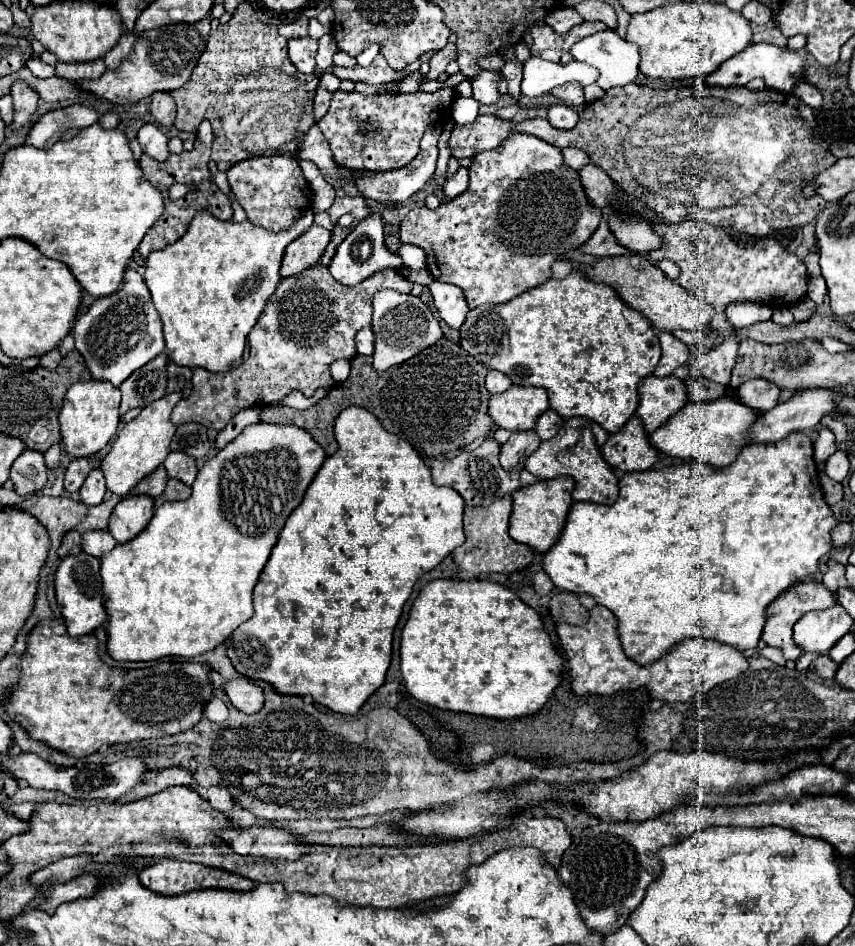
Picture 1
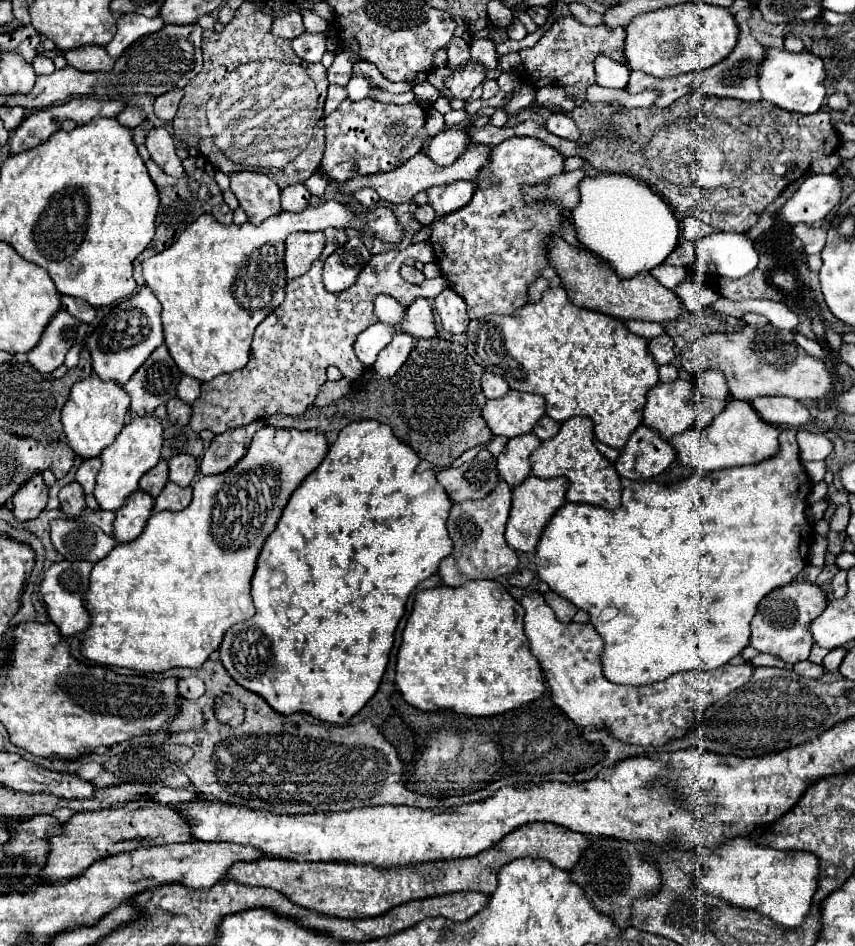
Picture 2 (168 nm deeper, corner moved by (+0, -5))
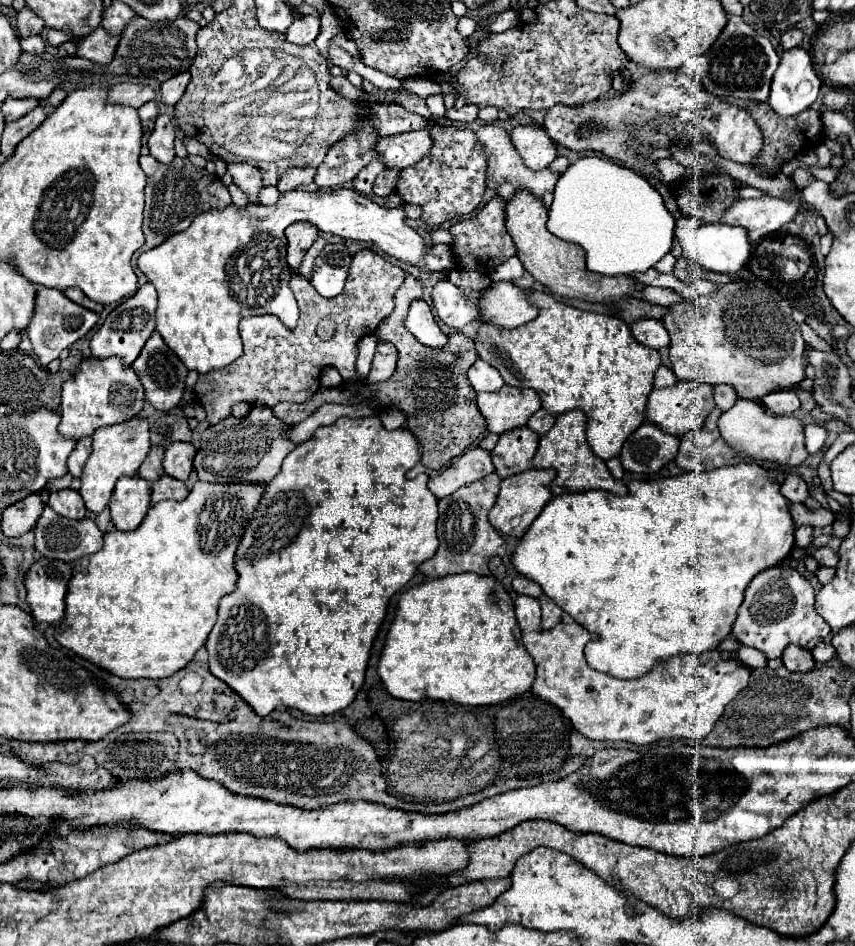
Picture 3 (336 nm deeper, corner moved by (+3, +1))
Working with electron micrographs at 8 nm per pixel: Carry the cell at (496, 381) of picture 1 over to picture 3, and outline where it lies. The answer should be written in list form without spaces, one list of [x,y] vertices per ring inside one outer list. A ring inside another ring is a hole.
[[[477,360],[477,362],[469,368],[467,378],[469,378],[471,386],[473,386],[477,392],[481,392],[481,390],[499,390],[499,388],[505,384],[503,378],[501,378],[501,374],[499,374],[493,366],[485,364],[483,360]]]

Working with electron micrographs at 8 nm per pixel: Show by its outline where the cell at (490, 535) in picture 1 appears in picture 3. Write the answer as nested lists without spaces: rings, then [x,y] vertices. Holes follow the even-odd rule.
[[[489,474],[485,476],[485,480],[459,488],[455,494],[439,500],[437,536],[441,544],[437,554],[419,566],[419,570],[427,578],[443,578],[447,574],[461,574],[461,572],[489,574],[489,560],[493,556],[499,558],[507,556],[507,544],[503,536],[487,520],[487,512],[493,508],[499,490],[501,490],[501,478],[497,474]]]

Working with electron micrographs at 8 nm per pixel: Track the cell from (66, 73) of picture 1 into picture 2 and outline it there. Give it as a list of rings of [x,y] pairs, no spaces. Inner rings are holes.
[[[82,46],[80,50],[70,50],[64,56],[70,66],[86,72],[110,70],[114,66],[114,58],[102,46]]]

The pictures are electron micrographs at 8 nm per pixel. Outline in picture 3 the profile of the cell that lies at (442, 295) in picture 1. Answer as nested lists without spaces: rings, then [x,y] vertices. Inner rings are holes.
[[[441,280],[433,288],[433,306],[439,314],[439,318],[453,330],[461,330],[473,320],[481,318],[481,306],[479,296],[481,290],[471,290],[471,294],[465,294],[459,286],[455,286],[449,280]]]

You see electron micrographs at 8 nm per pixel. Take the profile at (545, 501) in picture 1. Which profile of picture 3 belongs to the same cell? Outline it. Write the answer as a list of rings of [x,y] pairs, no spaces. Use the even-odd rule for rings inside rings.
[[[531,468],[527,472],[521,472],[517,476],[505,478],[501,482],[501,492],[497,496],[495,506],[489,510],[489,522],[505,536],[513,536],[513,538],[521,538],[527,528],[533,524],[533,520],[539,516],[539,512],[543,510],[543,506],[551,500],[551,482],[557,476],[557,472],[553,470],[537,470]]]

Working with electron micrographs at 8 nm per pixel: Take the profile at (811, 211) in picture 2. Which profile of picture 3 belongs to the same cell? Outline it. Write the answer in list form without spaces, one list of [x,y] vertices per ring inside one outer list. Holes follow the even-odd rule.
[[[797,188],[791,198],[763,196],[755,200],[737,200],[723,216],[721,222],[731,226],[743,226],[749,230],[749,242],[757,244],[767,234],[779,230],[783,224],[795,218],[805,208],[803,190]]]

